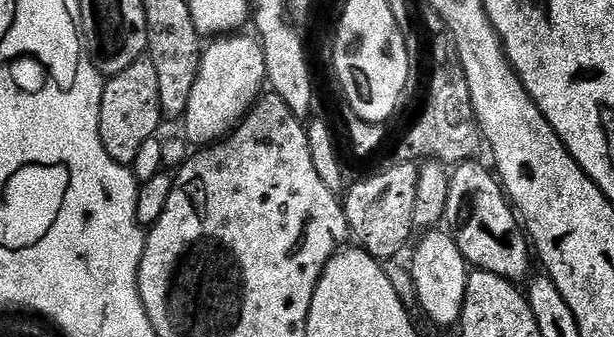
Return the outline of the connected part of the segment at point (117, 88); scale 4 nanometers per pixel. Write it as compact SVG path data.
M142 59L131 63L127 71L119 71L119 75L105 81L105 90L99 111L99 131L103 139L103 147L107 147L107 155L115 159L115 163L132 166L133 160L147 139L157 137L163 114L159 103L159 79L155 76L152 61Z

